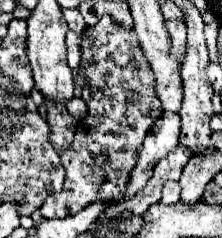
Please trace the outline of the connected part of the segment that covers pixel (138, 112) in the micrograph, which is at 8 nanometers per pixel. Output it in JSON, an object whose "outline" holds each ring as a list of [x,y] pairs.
{"outline":[[[103,16],[95,26],[85,28],[81,42],[81,66],[91,88],[89,114],[77,128],[71,150],[61,154],[65,184],[61,192],[45,198],[41,206],[43,218],[73,216],[95,200],[121,200],[121,196],[125,196],[129,172],[133,170],[133,164],[137,164],[141,144],[163,112],[153,90],[153,70],[145,60],[137,34],[117,26],[109,16]]]}

